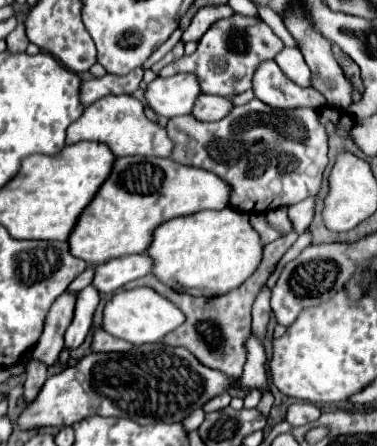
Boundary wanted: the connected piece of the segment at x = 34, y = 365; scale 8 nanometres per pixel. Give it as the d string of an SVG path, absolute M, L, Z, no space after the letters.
M30 361L26 367L26 383L24 383L26 403L32 403L36 399L46 379L48 379L48 367L38 361Z

